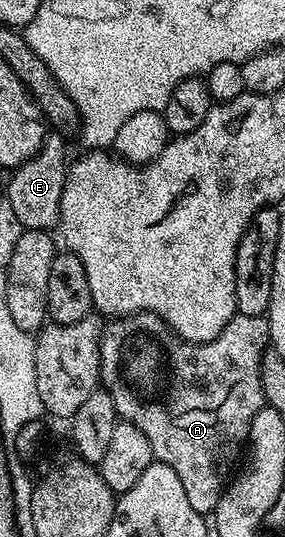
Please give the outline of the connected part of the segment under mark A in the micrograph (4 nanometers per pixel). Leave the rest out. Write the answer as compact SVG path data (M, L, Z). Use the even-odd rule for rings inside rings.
M153 313L136 315L131 319L112 319L103 326L100 335L100 379L102 383L110 383L107 391L114 391L108 394L110 399L114 399L116 416L121 421L134 423L134 427L150 439L153 458L170 467L174 475L182 479L186 499L190 499L190 507L194 507L194 511L205 515L216 512L216 504L224 494L230 474L237 464L236 456L239 453L241 456L242 446L248 440L250 423L265 406L260 364L269 345L267 316L241 313L232 317L214 340L197 345L177 337L171 327ZM118 337L136 337L134 351L138 355L128 361L124 381L118 381Z

